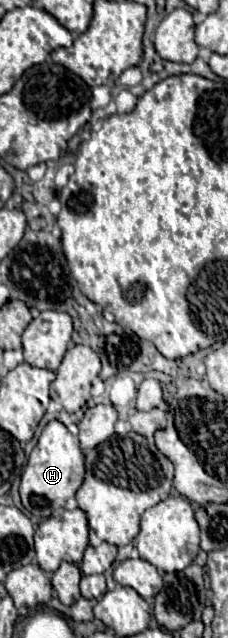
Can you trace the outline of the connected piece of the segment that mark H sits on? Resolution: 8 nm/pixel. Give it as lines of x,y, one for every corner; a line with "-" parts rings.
58,420
48,422
38,438
38,444
30,452
28,464
22,472
20,480
22,506
38,518
48,518
56,510
64,508
66,500
76,494
82,482
84,482
84,454
80,450
78,438
72,436
62,422

